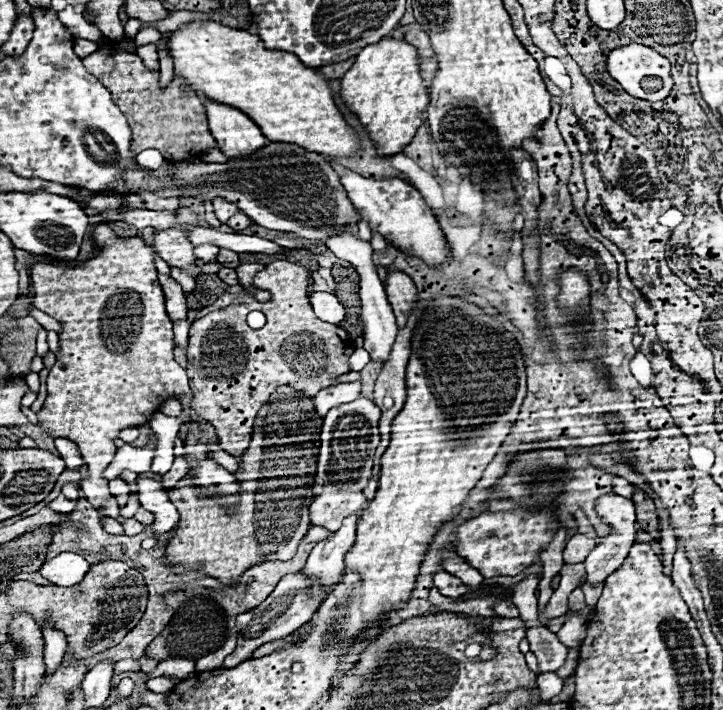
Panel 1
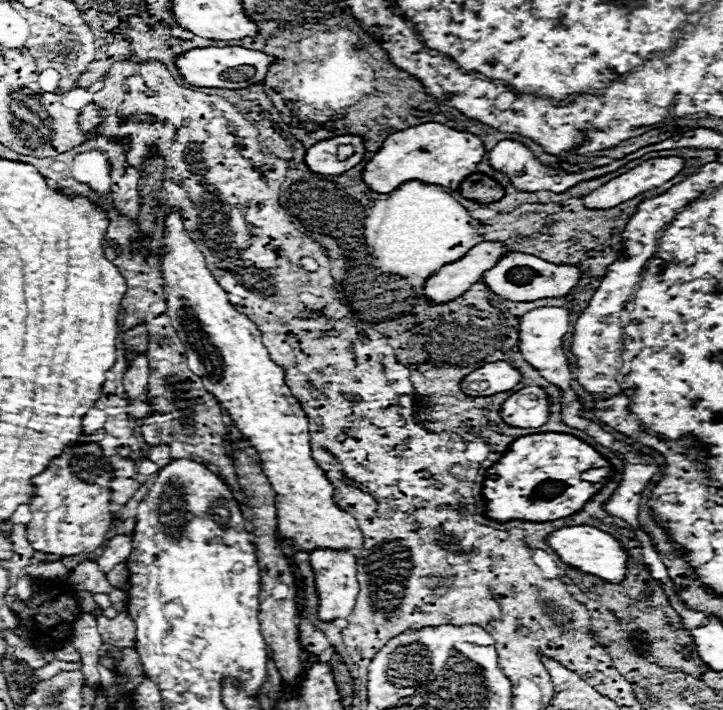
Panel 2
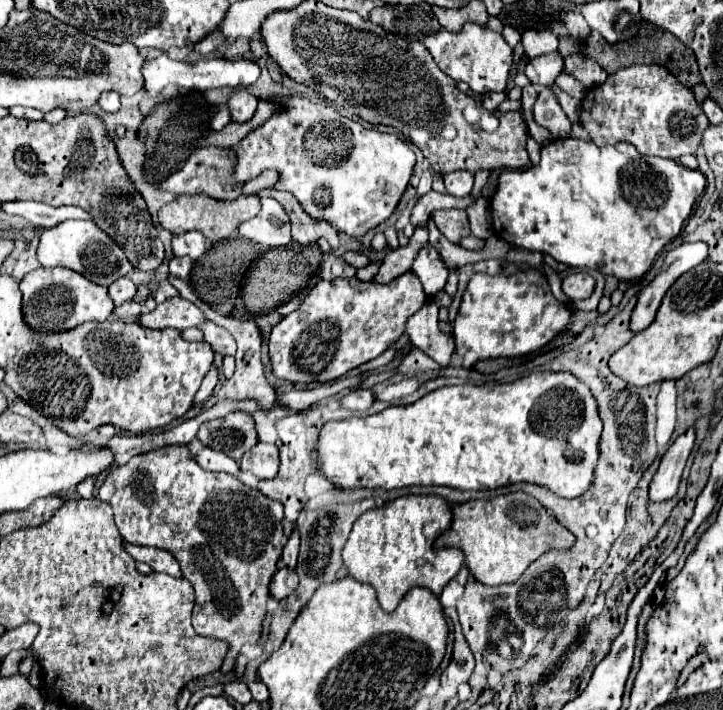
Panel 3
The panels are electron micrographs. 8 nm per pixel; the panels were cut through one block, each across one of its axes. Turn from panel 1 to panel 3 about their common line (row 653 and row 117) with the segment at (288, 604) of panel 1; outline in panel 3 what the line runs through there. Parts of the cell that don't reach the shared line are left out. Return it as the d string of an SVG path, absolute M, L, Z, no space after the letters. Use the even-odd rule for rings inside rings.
M238 90L232 94L232 98L228 100L228 108L232 112L232 120L234 122L248 122L258 106L258 98L254 98L252 94Z

